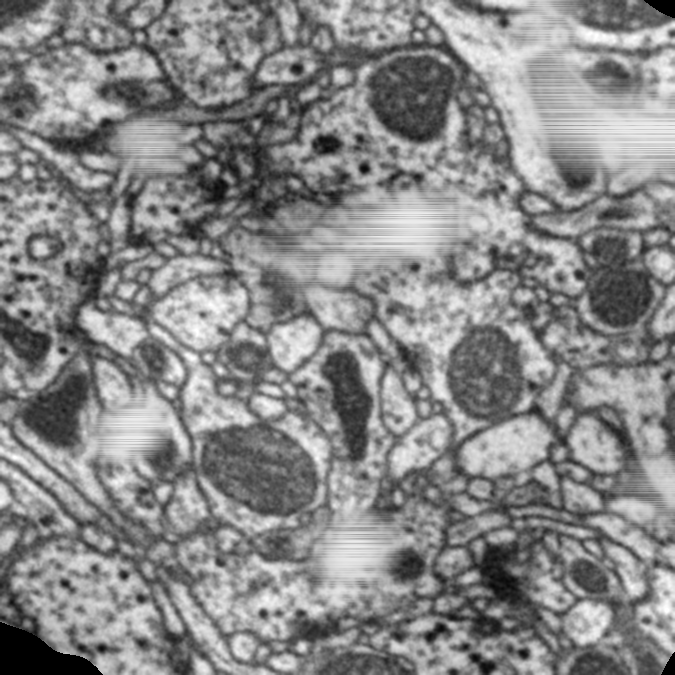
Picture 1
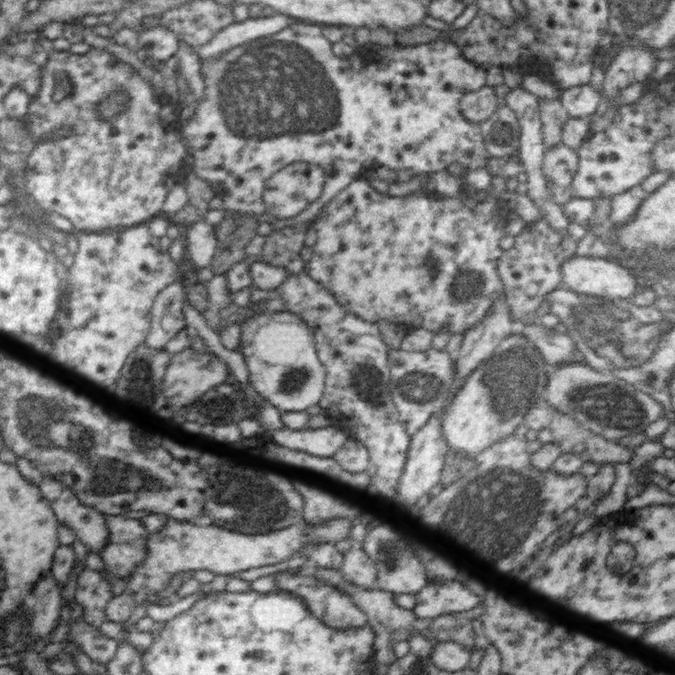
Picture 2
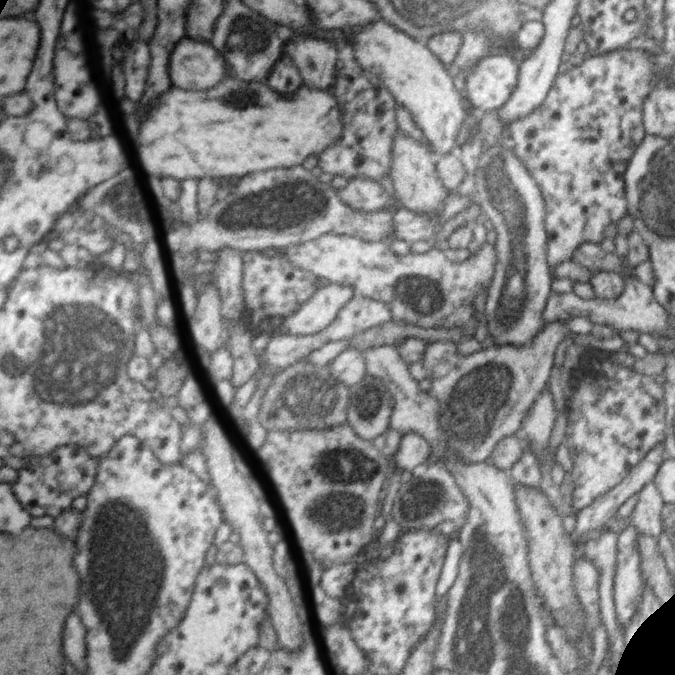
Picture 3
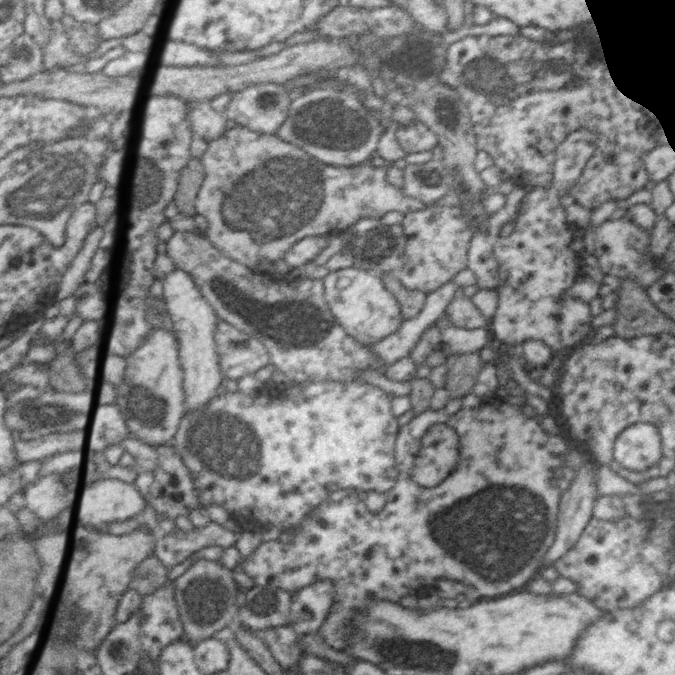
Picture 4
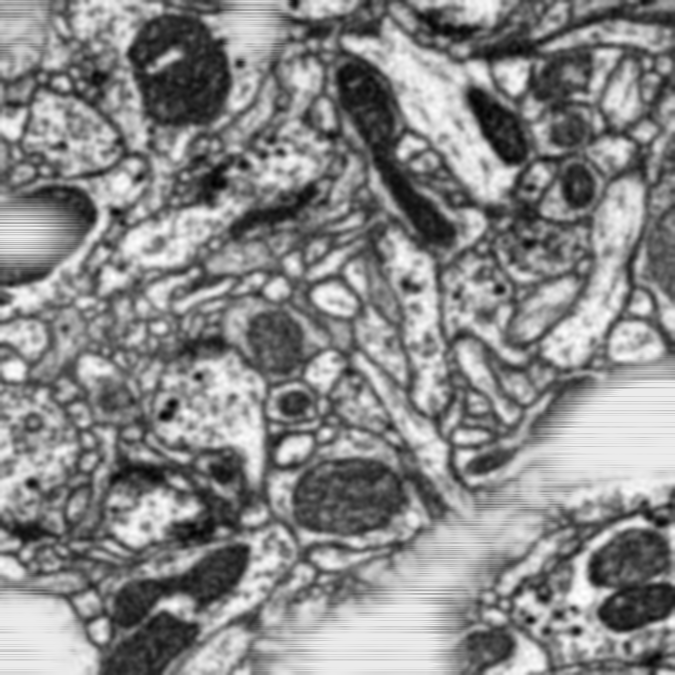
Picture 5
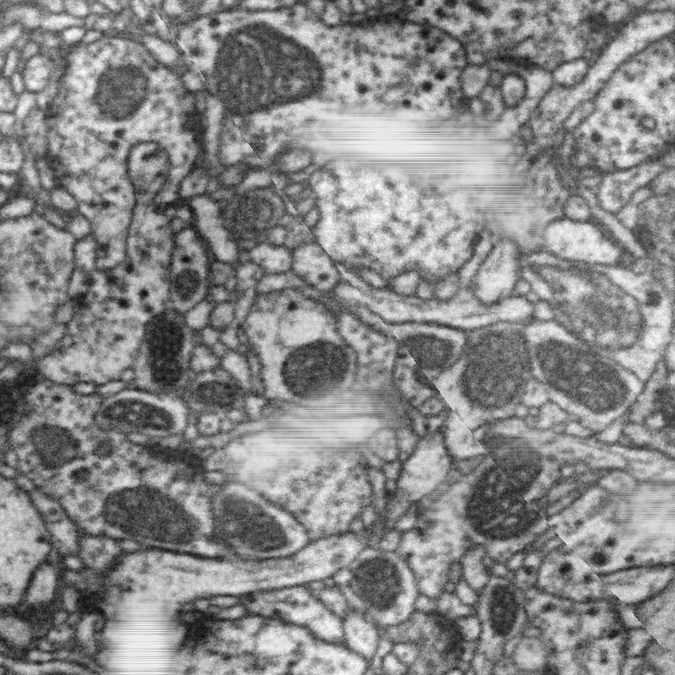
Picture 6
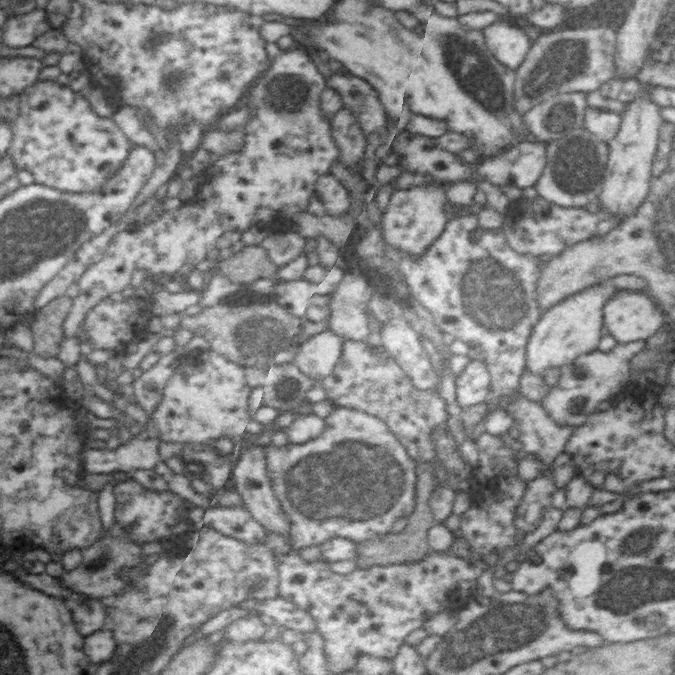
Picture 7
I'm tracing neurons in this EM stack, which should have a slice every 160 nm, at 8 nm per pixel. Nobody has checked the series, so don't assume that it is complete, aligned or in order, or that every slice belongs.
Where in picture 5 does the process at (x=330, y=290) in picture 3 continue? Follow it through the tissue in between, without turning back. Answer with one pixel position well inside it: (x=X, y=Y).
(x=333, y=298)

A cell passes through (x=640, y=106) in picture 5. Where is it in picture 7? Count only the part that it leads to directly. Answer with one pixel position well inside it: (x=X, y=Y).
(x=642, y=22)

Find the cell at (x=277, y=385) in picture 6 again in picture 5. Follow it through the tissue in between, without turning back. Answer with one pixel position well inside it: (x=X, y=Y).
(x=323, y=372)

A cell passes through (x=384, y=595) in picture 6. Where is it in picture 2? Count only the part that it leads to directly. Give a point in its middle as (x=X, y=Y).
(x=399, y=569)

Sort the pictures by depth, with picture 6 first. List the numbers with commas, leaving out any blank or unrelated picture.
6, 2, 4, 1, 7, 5, 3

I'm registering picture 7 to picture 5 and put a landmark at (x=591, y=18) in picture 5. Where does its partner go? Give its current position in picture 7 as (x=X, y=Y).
(x=596, y=6)

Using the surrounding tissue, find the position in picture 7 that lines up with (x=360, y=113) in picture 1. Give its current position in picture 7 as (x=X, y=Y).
(x=247, y=141)

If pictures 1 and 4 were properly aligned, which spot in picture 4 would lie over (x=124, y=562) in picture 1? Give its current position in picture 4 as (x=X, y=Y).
(x=254, y=31)

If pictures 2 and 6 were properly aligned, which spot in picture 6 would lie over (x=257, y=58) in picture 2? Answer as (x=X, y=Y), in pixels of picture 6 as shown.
(x=250, y=42)

